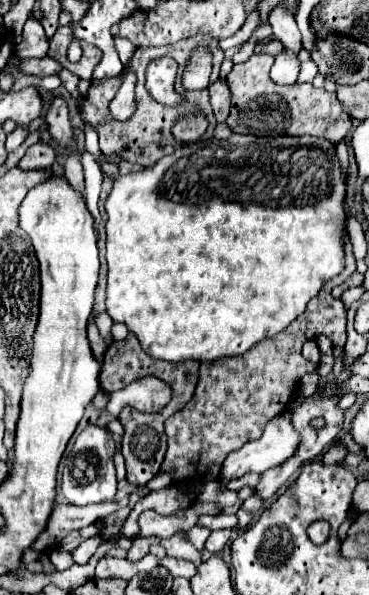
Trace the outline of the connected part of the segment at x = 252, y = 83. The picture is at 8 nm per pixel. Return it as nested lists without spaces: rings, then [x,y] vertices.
[[[259,52],[253,54],[247,62],[235,64],[227,76],[227,84],[231,88],[231,114],[227,124],[237,134],[253,134],[253,136],[325,136],[331,142],[339,142],[351,130],[351,114],[339,102],[335,92],[327,92],[323,88],[315,88],[311,82],[297,82],[293,86],[277,86],[269,78],[269,68],[273,64],[273,56]]]

